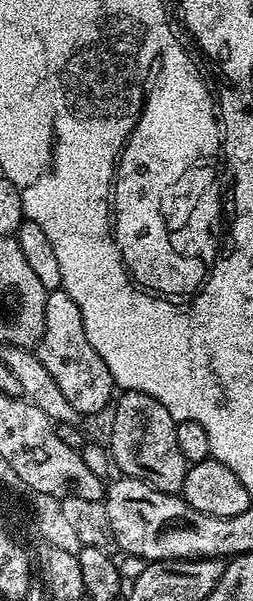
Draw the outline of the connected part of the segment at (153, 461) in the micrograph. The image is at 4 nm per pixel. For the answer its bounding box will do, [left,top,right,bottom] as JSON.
[107,390,187,495]

